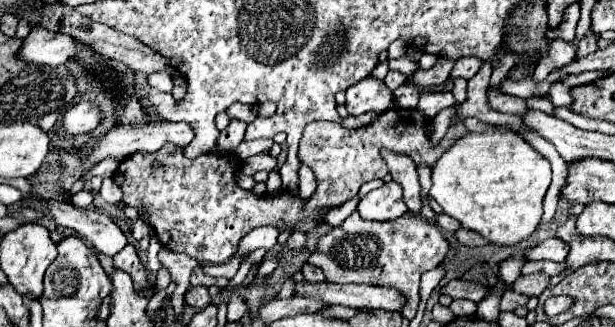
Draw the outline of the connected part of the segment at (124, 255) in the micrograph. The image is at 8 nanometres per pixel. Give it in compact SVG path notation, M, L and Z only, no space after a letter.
M127 245L123 247L123 251L119 251L115 257L113 257L113 265L119 267L121 271L129 273L131 279L133 279L133 285L137 291L143 291L147 297L153 295L151 291L151 285L147 283L147 275L145 275L145 269L135 253L135 247L133 245Z

